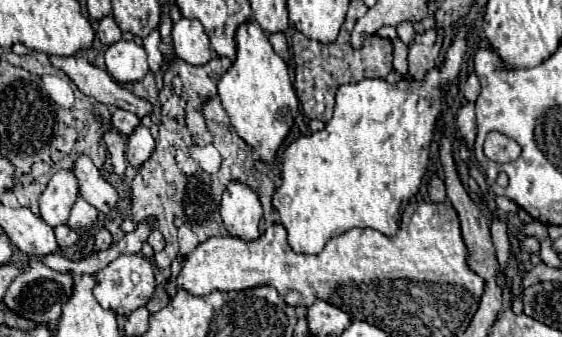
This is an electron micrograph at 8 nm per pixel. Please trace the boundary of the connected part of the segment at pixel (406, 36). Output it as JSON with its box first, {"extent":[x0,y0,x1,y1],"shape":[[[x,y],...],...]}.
{"extent":[395,22,417,44],"shape":[[[401,22],[395,30],[397,30],[397,36],[399,36],[405,44],[409,44],[409,42],[415,38],[415,34],[417,34],[411,22]]]}

